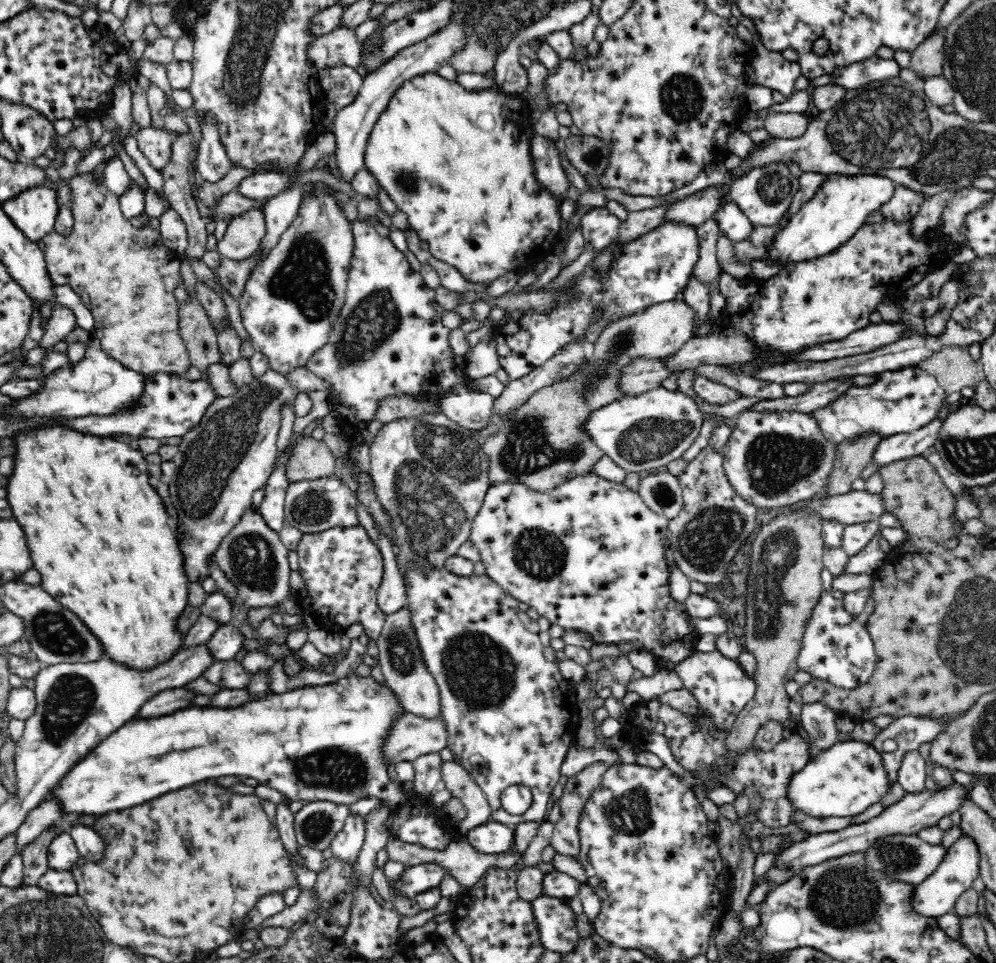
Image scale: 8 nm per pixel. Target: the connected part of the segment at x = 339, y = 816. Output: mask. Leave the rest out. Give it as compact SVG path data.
M329 800L304 803L294 814L294 830L302 846L326 850L332 839L343 829L349 815L349 805L336 804Z

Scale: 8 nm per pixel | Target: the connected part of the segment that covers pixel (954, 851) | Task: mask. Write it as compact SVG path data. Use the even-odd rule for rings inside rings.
M964 832L947 848L944 858L936 867L936 870L929 874L920 884L915 885L913 897L911 898L911 907L920 916L942 916L951 908L955 907L957 898L966 892L972 886L972 882L979 876L978 845L972 841L972 837L964 835Z

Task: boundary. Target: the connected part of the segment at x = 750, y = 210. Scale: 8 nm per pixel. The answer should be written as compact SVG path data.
M770 162L752 168L743 176L736 178L736 182L732 182L732 186L729 186L729 194L752 224L770 226L781 219L798 187L799 180L792 175L786 163Z

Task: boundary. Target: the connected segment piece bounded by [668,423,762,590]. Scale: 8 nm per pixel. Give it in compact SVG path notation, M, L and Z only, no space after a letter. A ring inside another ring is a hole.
M726 423L717 426L708 441L708 446L702 449L692 462L688 463L686 470L678 476L678 481L683 493L682 510L676 518L669 520L668 531L670 548L673 552L677 567L692 581L714 584L724 590L726 586L726 570L732 562L738 548L745 543L746 538L754 533L756 520L762 512L760 508L744 501L728 483L728 477L724 473L724 448L731 435L731 427Z

